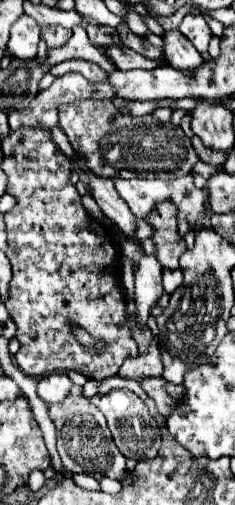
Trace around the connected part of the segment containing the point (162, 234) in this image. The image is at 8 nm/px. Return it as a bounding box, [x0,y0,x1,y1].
[145,201,187,269]

